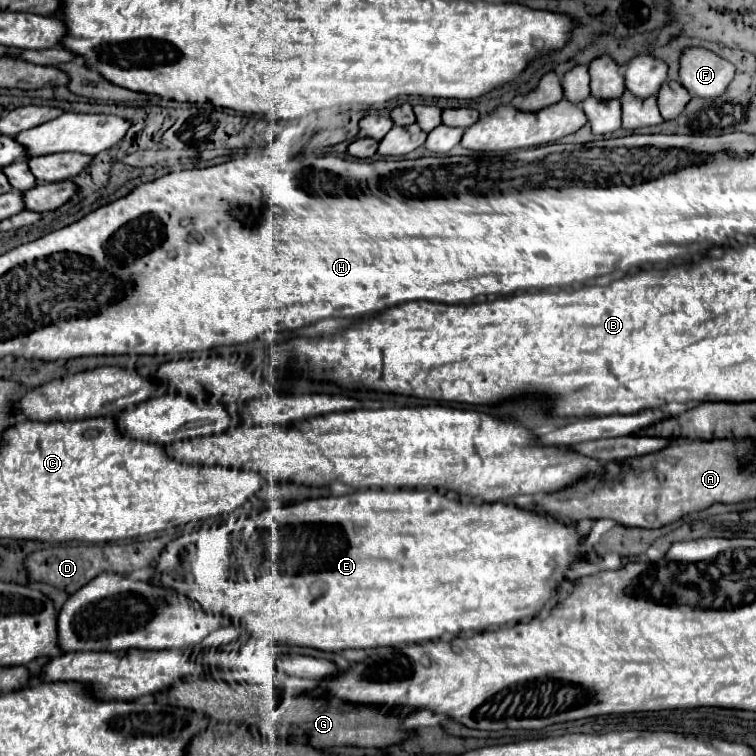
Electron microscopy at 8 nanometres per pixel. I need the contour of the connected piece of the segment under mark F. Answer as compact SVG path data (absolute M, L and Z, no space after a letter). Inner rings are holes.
M687 47L679 59L679 81L693 97L715 99L731 83L735 67L703 47Z

